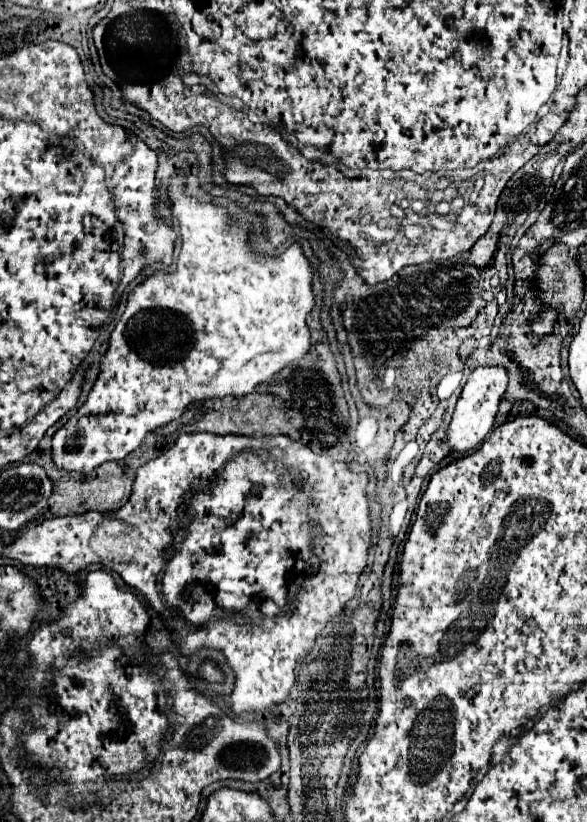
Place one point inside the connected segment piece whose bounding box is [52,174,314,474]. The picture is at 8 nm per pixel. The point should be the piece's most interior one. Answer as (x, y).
(227, 320)

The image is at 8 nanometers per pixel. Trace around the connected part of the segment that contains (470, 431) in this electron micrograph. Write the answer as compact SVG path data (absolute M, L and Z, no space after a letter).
M490 366L490 368L476 368L462 394L460 394L460 400L456 404L456 410L452 414L452 420L450 420L450 426L446 430L448 434L448 446L450 446L450 454L468 454L470 450L474 450L486 436L488 432L492 430L494 426L494 416L498 412L498 404L506 392L506 384L508 384L508 376L506 376L506 370L500 368L500 366Z

